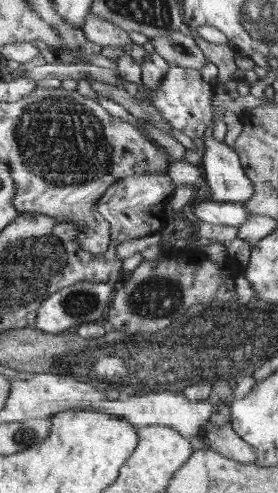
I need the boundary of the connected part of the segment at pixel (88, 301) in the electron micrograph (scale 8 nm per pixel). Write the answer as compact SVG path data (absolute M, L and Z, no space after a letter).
M87 281L61 289L42 302L35 328L48 334L73 332L79 325L91 323L91 321L97 321L99 317L103 317L105 311L110 307L114 293L115 286L103 282Z

